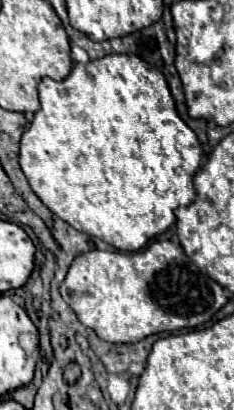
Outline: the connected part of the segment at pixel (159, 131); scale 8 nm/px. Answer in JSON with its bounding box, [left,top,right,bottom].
[20,55,202,251]

